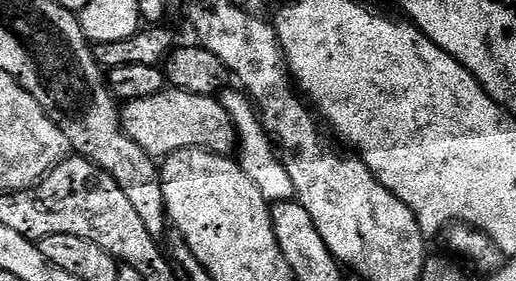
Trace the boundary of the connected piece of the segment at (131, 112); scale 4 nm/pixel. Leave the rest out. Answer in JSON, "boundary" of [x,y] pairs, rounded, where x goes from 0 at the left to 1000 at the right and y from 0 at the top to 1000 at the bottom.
{"boundary":[[[322,313],[300,342],[240,367],[233,395],[234,448],[246,484],[254,484],[277,541],[306,569],[349,534],[407,534],[413,548],[444,555],[461,530],[455,441],[440,384],[413,342],[378,342],[370,327]]]}

